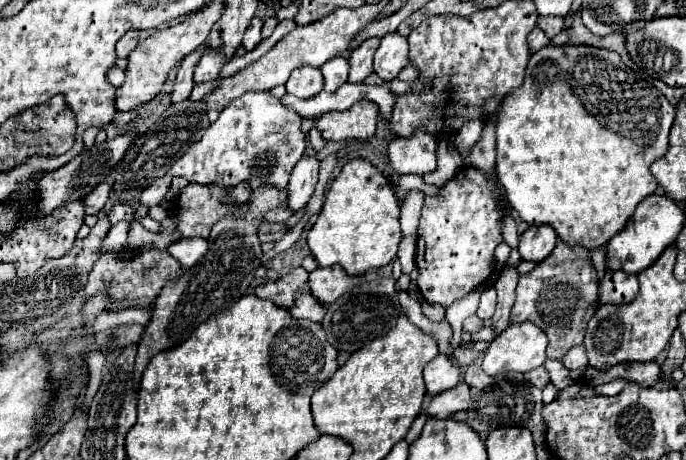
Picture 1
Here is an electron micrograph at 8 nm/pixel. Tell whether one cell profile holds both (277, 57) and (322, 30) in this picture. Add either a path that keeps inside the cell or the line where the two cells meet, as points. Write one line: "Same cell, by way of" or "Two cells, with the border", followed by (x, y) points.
Same cell, by way of (304, 51)

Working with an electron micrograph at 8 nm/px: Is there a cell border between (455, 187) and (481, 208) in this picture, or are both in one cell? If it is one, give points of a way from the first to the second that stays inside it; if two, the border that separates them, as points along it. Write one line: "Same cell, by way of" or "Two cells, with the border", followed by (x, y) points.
Same cell, by way of (476, 189)

